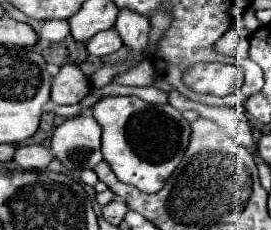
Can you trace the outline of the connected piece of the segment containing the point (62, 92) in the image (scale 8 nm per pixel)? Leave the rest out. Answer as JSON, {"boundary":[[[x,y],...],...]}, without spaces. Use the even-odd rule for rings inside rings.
{"boundary":[[[65,64],[51,82],[51,102],[79,104],[89,94],[89,80],[75,64]]]}

